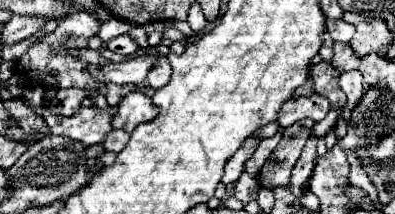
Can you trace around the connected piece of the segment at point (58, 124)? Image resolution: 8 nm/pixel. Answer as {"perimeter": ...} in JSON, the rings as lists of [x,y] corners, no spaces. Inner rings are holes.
{"perimeter":[[[25,88],[23,96],[35,108],[43,110],[43,118],[45,118],[51,134],[69,136],[73,140],[83,142],[85,146],[93,146],[93,144],[103,142],[105,134],[113,128],[111,120],[117,114],[117,108],[119,108],[119,106],[109,106],[107,110],[101,110],[101,108],[95,108],[95,106],[81,106],[73,116],[65,118],[65,116],[51,114],[47,110],[47,106],[43,104],[43,94],[37,92],[37,88]]]}

